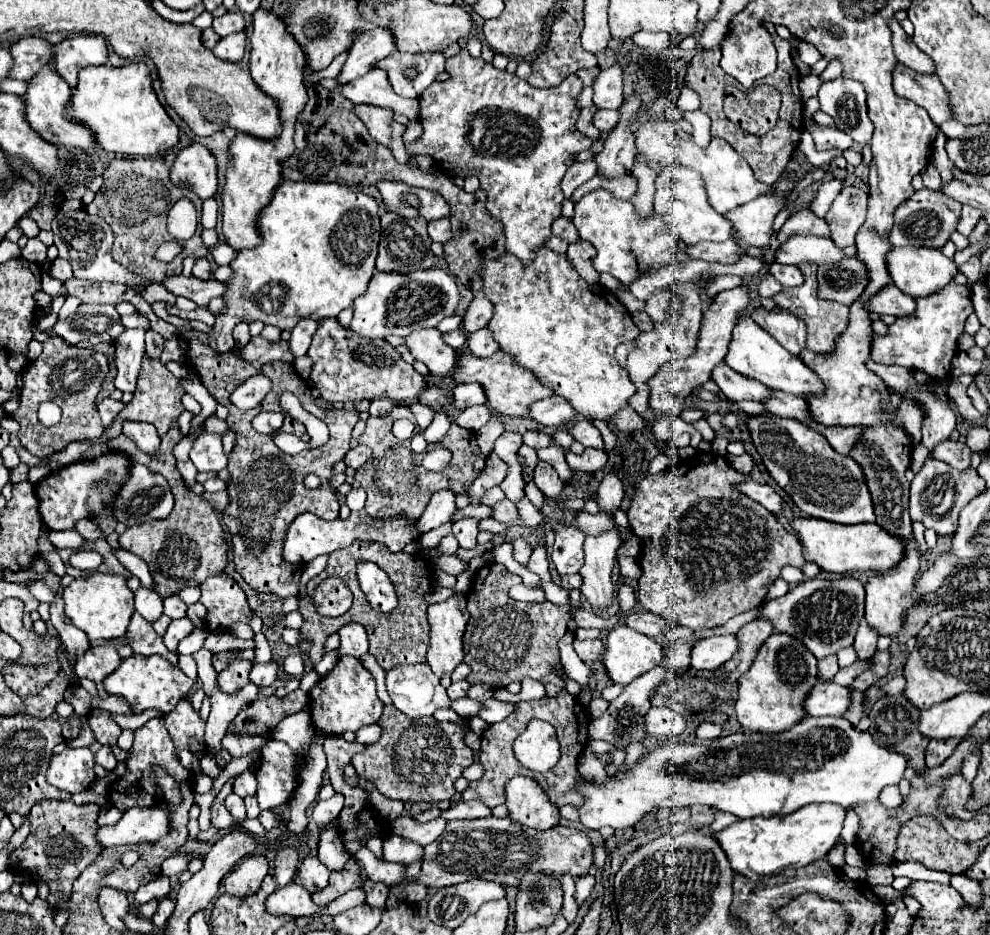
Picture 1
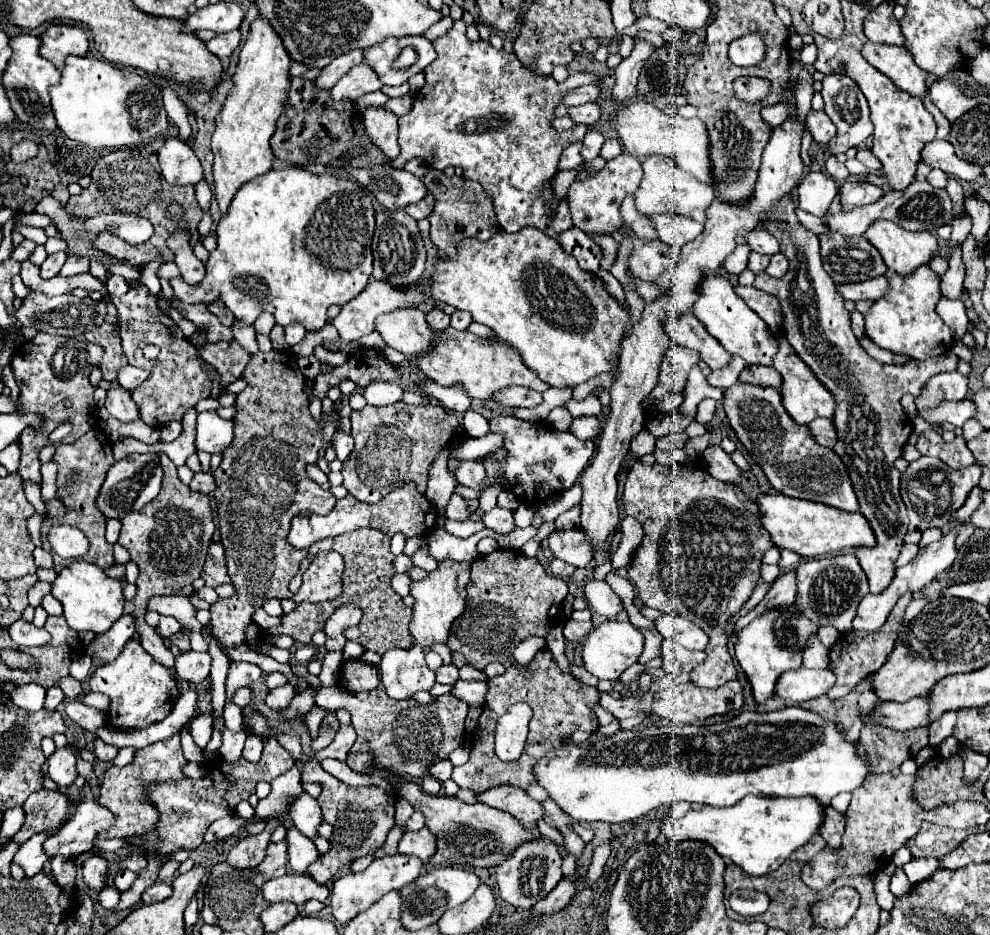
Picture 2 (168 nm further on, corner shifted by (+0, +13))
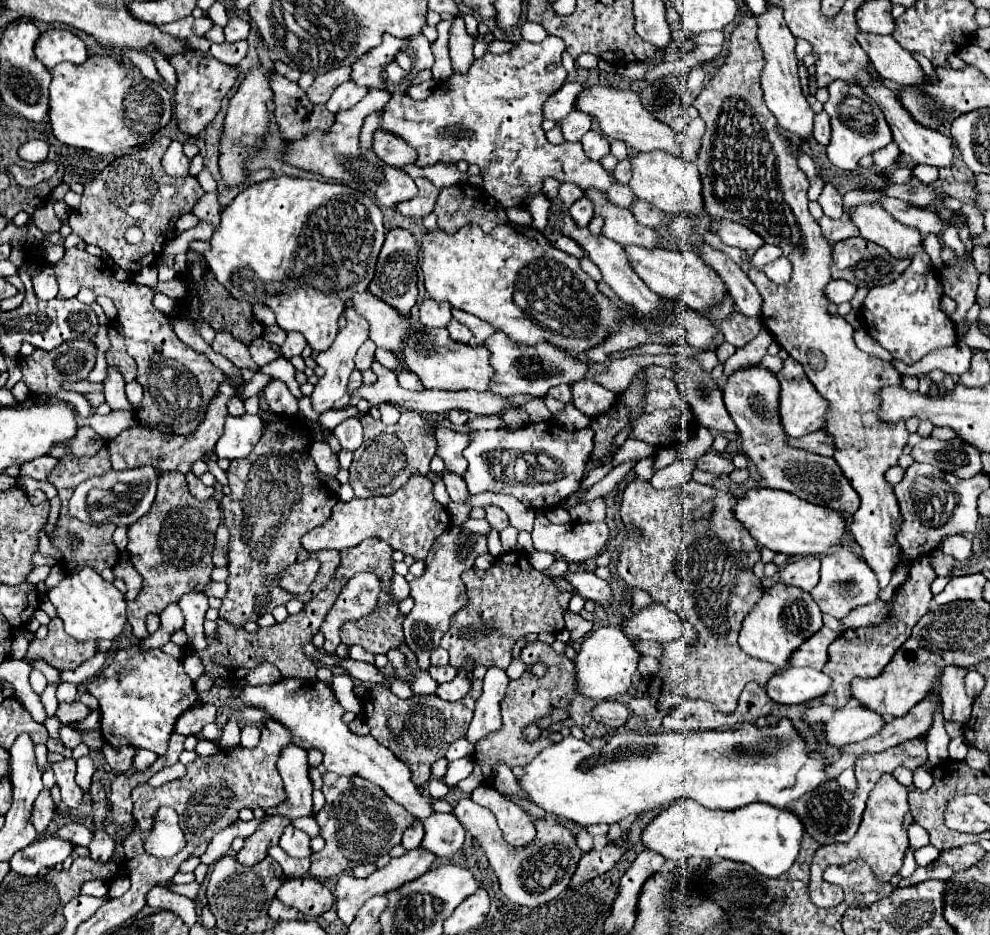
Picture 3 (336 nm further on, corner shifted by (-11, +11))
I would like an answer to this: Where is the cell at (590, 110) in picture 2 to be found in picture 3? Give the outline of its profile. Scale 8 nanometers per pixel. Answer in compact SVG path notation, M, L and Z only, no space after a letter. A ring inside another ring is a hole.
M572 111L562 121L562 133L564 133L566 141L580 141L584 137L584 133L590 131L590 125L592 125L590 115L586 115L582 111Z

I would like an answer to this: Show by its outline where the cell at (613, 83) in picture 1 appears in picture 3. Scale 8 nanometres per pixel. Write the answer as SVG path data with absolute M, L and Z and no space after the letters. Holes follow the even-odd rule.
M564 83L564 87L556 95L552 95L552 99L548 99L544 117L554 121L564 119L576 107L576 101L582 91L584 91L582 83Z

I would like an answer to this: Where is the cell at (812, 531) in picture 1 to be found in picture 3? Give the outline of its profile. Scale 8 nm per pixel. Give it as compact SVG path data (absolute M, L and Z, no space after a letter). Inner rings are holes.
M770 487L750 489L746 497L738 499L734 511L736 511L736 519L744 523L750 535L762 547L768 547L776 553L784 553L790 557L830 553L834 547L842 545L842 537L848 531L848 519L840 511L808 503L792 493Z

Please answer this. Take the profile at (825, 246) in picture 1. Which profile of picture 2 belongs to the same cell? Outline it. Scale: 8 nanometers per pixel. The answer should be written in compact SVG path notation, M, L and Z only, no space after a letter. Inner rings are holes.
M751 229L749 233L741 233L741 237L757 253L763 253L763 255L775 255L775 253L779 253L777 239L773 235L769 235L767 231L763 231L763 229Z

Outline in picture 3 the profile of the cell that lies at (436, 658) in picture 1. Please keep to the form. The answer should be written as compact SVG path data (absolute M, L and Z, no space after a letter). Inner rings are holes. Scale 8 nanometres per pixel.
M454 525L448 531L444 531L444 535L440 535L440 539L436 539L436 543L432 545L426 557L426 573L410 583L410 595L414 597L416 605L404 621L404 637L406 637L410 651L416 655L418 667L422 671L426 671L426 661L430 653L438 649L444 633L448 633L452 615L458 613L468 601L466 587L460 575L474 565L474 559L480 553L486 553L486 551L488 551L486 537L468 533L462 527Z

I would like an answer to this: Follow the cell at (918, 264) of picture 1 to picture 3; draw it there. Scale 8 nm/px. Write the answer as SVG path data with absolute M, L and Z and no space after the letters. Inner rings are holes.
M878 203L854 207L850 219L860 229L860 237L888 249L896 259L906 259L914 249L922 247L920 231L892 219Z

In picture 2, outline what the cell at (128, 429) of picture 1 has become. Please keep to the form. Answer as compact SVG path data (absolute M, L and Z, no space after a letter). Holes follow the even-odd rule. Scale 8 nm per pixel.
M111 387L107 389L107 399L105 399L105 407L107 411L119 419L119 421L133 421L139 419L137 413L137 405L131 399L131 393L121 389L121 387Z

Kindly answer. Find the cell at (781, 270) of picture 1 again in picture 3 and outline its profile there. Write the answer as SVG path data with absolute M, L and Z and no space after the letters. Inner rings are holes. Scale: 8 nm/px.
M782 255L782 257L778 257L776 261L768 263L762 271L764 271L774 283L788 283L788 279L792 277L792 263Z

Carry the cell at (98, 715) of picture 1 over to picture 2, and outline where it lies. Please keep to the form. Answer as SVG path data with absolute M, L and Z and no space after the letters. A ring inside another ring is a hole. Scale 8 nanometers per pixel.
M77 699L75 701L67 701L65 713L67 713L67 717L73 723L77 723L79 727L83 727L85 731L95 731L95 729L107 725L107 713L105 711L87 707L81 701L77 701Z

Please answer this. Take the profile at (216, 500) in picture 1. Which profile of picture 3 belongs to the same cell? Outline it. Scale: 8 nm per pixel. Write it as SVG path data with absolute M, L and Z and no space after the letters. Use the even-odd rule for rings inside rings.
M186 473L186 479L188 479L188 489L196 499L204 501L204 499L210 499L214 495L214 487L206 487L194 473Z

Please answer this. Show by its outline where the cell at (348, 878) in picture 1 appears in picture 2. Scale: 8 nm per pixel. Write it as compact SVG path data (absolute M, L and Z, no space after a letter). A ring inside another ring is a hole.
M307 763L303 767L303 779L307 781L315 781L321 785L321 795L317 797L319 805L321 805L321 817L325 823L333 825L333 837L329 839L331 849L327 853L323 853L311 867L309 867L309 875L317 881L317 883L327 883L341 867L349 865L351 861L355 861L357 857L365 857L375 853L383 843L387 833L391 831L393 823L393 813L395 813L395 797L391 793L387 793L381 787L351 787L341 783L339 779L331 777L327 771L323 771L321 765L317 763Z

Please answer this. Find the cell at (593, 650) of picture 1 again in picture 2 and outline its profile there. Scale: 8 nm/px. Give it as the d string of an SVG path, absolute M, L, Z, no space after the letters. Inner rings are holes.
M569 619L569 621L565 623L565 627L563 627L563 633L565 633L565 639L581 643L581 641L587 637L587 633L589 633L591 627L593 627L591 621L583 621L583 623L581 623L581 621Z

